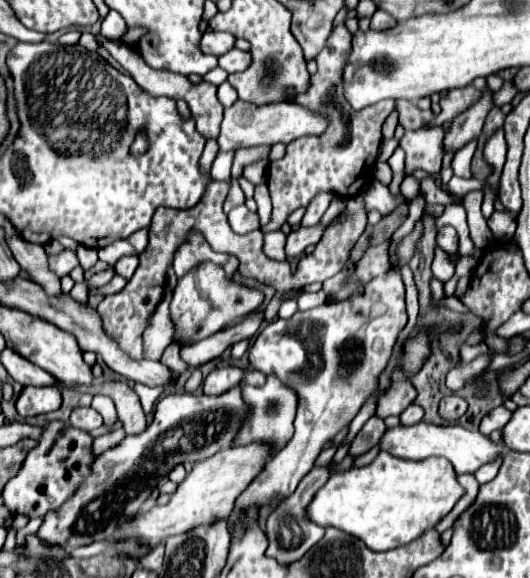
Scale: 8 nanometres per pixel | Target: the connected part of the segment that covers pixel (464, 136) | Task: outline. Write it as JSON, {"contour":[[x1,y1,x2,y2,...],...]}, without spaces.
{"contour":[[485,89,481,101,477,101,473,107,469,107,465,113,457,115,451,121,451,125,443,137,443,153,459,151,461,147,465,147,469,141,473,141,481,133,485,113,493,107,491,95,493,93,489,89]]}

